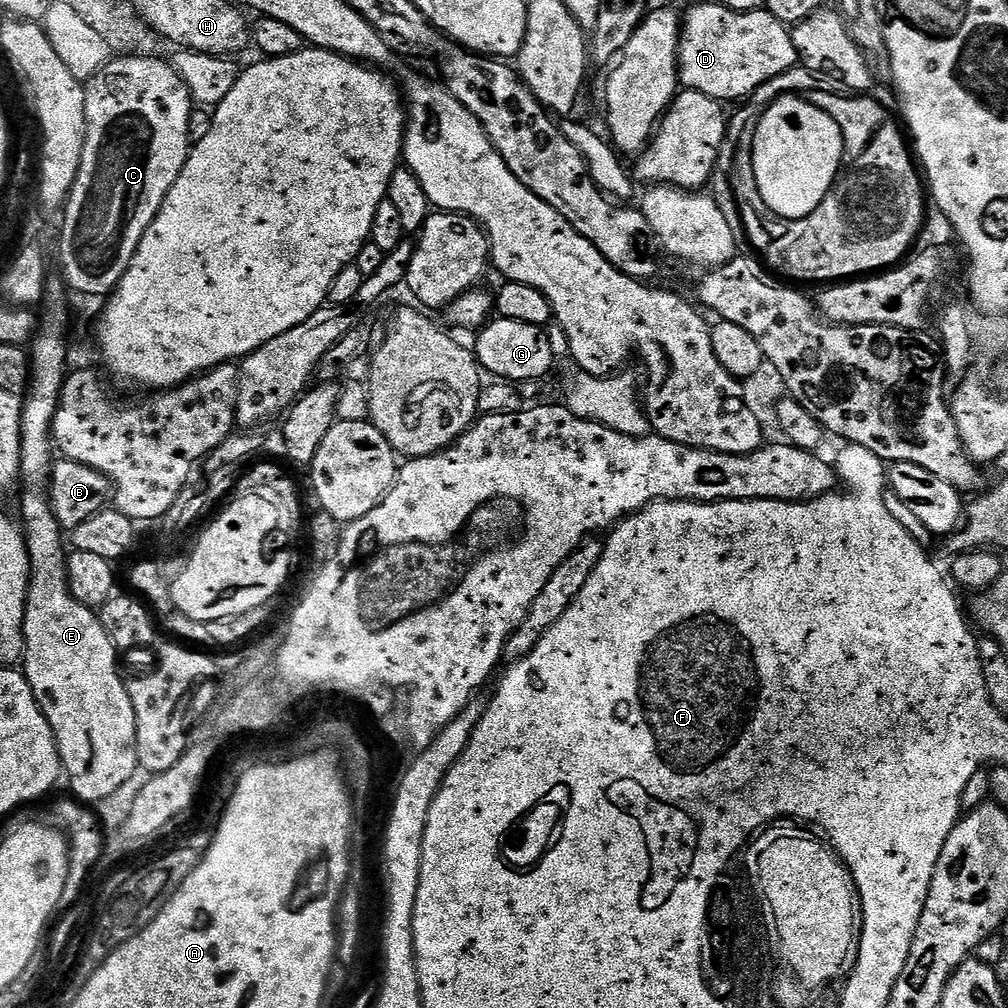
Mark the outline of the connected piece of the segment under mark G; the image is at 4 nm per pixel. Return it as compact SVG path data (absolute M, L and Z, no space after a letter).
M493 319L479 329L480 336L474 343L476 359L489 377L500 382L521 382L520 380L540 380L552 368L556 352L552 349L552 340L541 326L530 326L526 322Z

